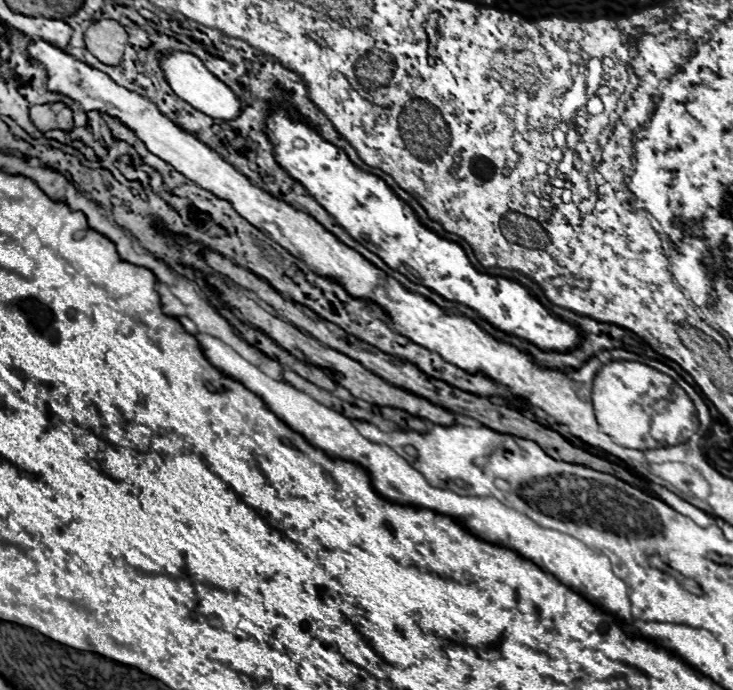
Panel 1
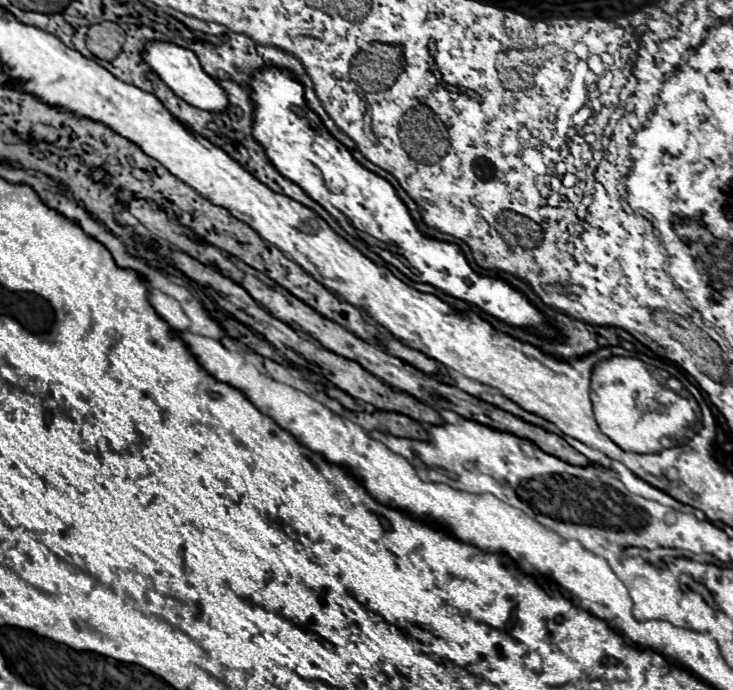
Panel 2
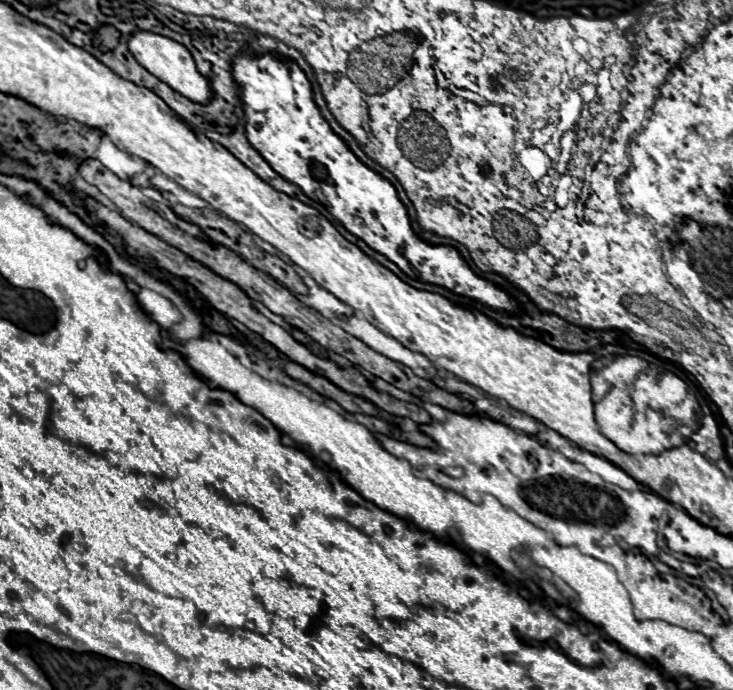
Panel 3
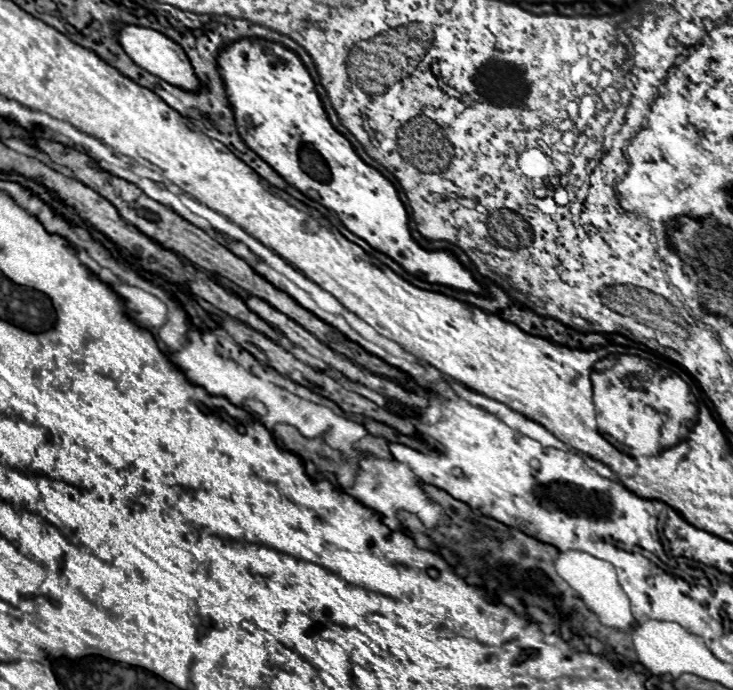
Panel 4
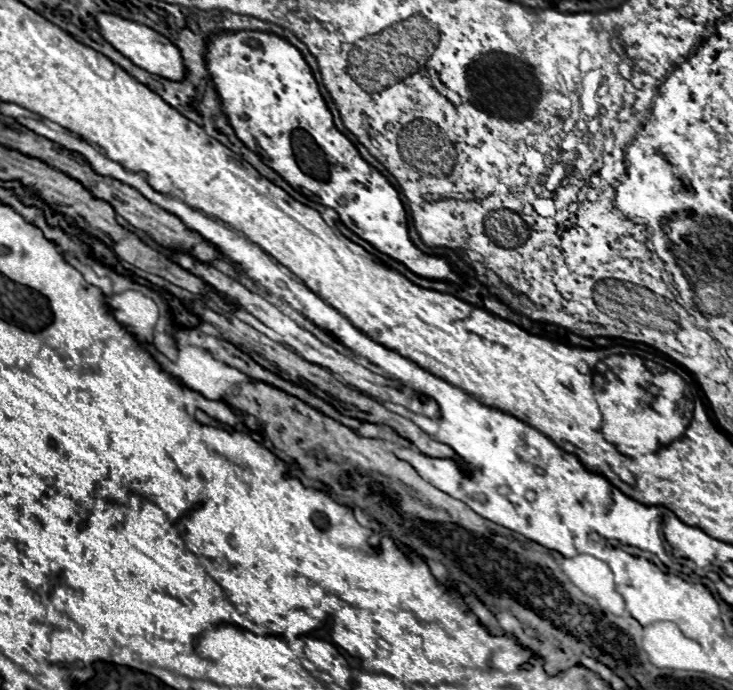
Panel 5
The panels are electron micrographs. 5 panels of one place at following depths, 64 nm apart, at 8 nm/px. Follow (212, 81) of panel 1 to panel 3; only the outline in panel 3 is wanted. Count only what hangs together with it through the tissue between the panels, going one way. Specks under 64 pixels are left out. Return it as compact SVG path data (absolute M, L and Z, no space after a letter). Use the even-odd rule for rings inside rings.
M138 32L134 34L130 40L128 40L128 48L130 52L134 54L134 58L150 72L154 74L156 78L160 78L162 82L166 82L172 90L180 92L184 98L196 102L196 104L208 104L212 100L212 86L210 82L198 72L196 68L196 62L192 58L192 54L188 52L186 46L170 40L170 38L164 38L164 36L158 36L158 34L152 34L152 32Z

